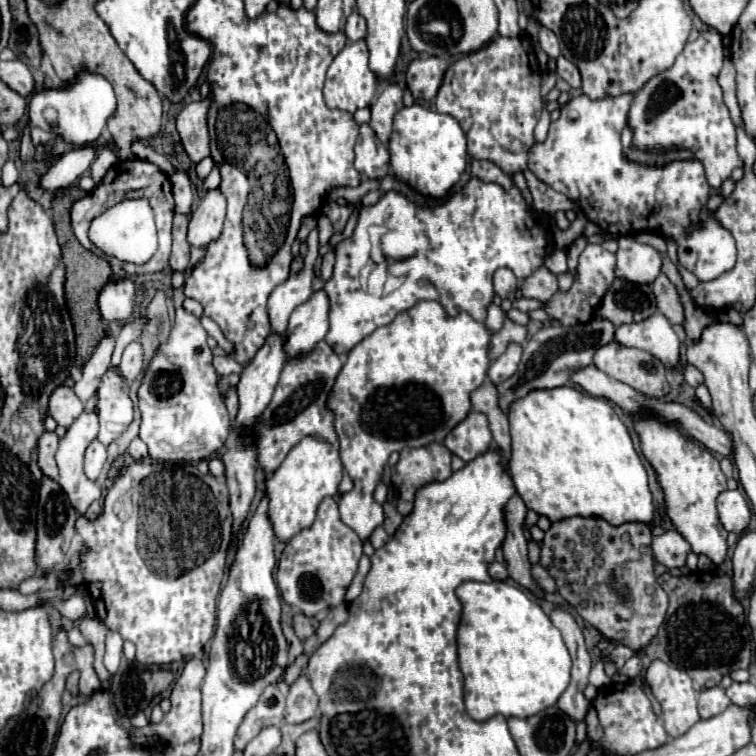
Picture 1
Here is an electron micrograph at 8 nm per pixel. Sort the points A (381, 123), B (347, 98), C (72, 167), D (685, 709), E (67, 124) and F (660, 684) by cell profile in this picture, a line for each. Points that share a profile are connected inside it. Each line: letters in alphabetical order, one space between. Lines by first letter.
A
B
C
D F
E

